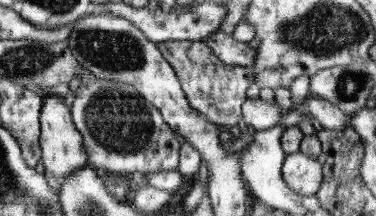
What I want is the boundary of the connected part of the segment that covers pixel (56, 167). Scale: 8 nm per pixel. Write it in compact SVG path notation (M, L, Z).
M44 96L44 106L39 120L42 122L42 134L39 136L39 144L42 146L42 161L45 166L44 176L49 180L53 193L59 196L59 188L64 179L76 169L87 164L87 153L83 145L83 133L74 128L70 118L68 106L64 104L62 97Z

